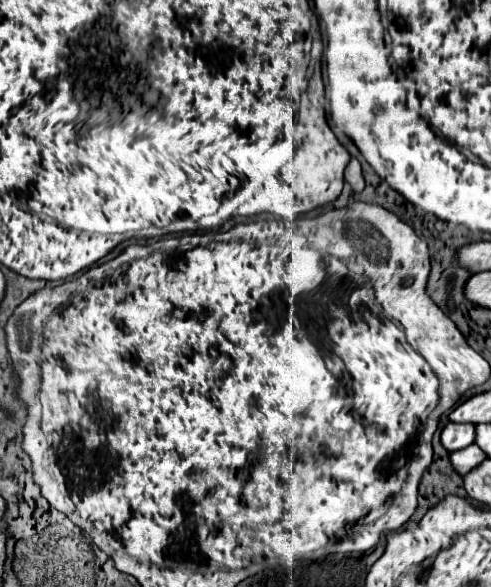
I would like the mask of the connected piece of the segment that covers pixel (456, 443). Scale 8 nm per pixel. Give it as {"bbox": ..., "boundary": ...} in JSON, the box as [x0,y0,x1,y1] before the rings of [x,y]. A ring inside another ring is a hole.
{"bbox":[441,422,475,452],"boundary":[[[449,422],[443,428],[441,442],[443,442],[443,446],[449,452],[467,448],[469,444],[475,442],[475,424],[455,424],[455,422]]]}

